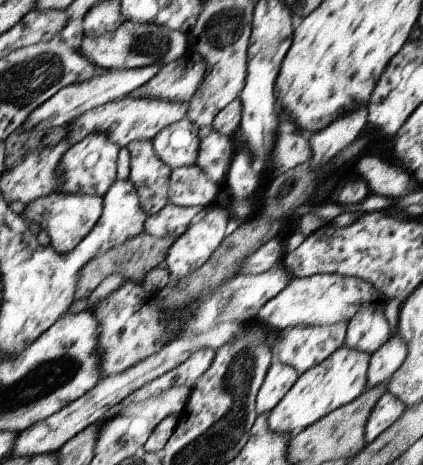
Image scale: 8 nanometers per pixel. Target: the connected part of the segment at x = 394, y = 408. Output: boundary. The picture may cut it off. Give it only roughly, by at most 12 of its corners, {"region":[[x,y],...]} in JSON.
{"region":[[386,392],[365,423],[365,443],[372,443],[406,411]]}

